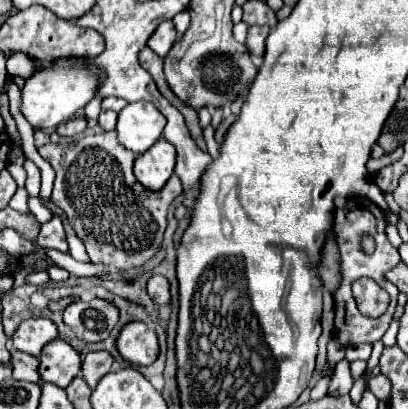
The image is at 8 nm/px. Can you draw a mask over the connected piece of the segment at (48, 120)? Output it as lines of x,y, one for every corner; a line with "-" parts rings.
53,63
43,71
35,71
21,89
21,113
31,123
33,129
53,129
59,123
71,119
75,111
83,109
95,97
95,89
101,77
103,77
101,71
95,71
95,67
87,65
59,67
57,63

